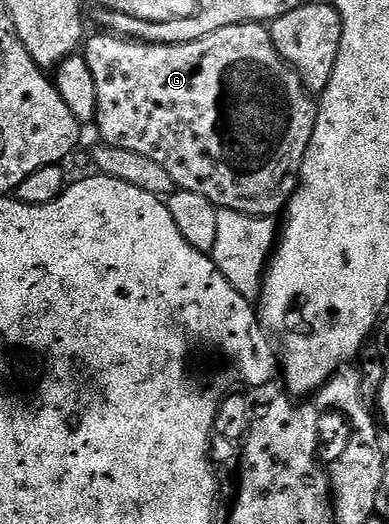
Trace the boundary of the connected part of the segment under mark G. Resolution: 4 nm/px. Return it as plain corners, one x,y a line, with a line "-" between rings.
265,24
230,25
218,33
210,33
210,37
202,37
202,41
190,41
190,45
150,45
137,43
134,39
126,39
123,35
100,34
104,35
92,37
90,35
85,40
82,54
90,68
90,73
93,74
94,85
97,86
98,113
94,127
95,130
100,130
100,139
105,144
118,149
132,150
151,161
160,163
161,167
170,173
179,190
198,193
201,197
206,197
206,201
213,203
217,209
225,207
247,215
276,217
287,208
289,201
292,200
292,194
296,192
296,186
300,184
300,170
304,164
306,149
310,145
310,137
314,137
318,103
304,88
295,69
285,63
278,49
274,49
272,32

